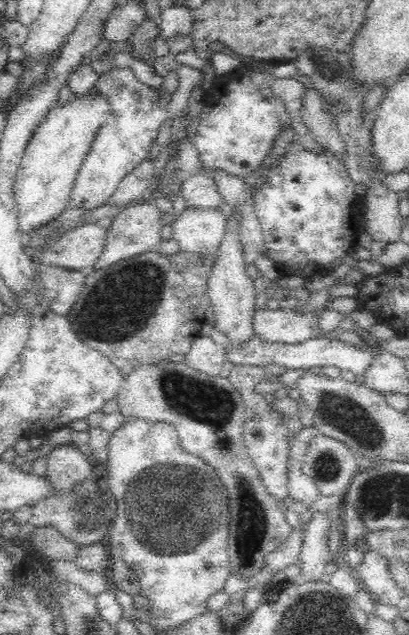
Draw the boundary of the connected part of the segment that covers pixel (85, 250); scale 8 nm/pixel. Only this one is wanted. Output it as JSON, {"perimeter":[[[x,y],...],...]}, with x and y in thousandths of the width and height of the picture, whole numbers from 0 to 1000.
{"perimeter":[[[210,350],[156,367],[110,395],[83,398],[64,383],[56,395],[81,413],[166,420],[215,431],[257,392],[259,369],[259,359],[244,353]]]}

